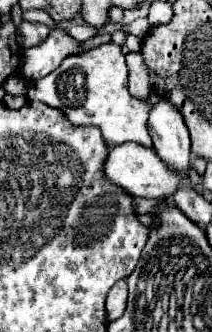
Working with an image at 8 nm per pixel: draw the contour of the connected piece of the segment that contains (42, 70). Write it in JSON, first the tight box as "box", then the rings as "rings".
{"box":[20,29,80,81],"rings":[[[52,29],[48,39],[36,47],[30,47],[22,55],[20,71],[28,81],[38,81],[60,67],[60,63],[70,55],[80,55],[80,41],[72,39],[62,29]]]}

